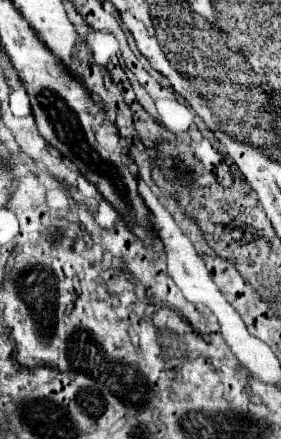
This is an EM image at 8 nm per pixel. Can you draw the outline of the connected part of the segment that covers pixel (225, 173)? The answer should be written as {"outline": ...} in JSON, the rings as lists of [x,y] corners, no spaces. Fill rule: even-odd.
{"outline":[[[220,162],[220,164],[216,166],[216,180],[218,180],[222,186],[230,186],[230,184],[232,184],[232,172],[230,172],[230,168],[228,168],[226,162]]]}

